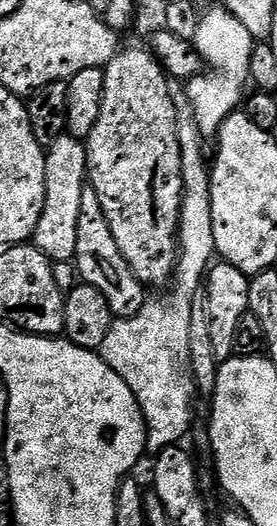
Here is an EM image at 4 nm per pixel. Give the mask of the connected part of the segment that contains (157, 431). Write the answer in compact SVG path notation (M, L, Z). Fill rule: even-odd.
M172 89L171 95L175 106L179 110L179 143L181 144L181 156L183 157L183 207L179 213L179 260L175 267L175 273L169 283L169 289L160 298L148 297L146 304L128 318L115 318L109 328L109 336L105 336L105 344L101 347L101 356L125 384L133 392L137 404L143 413L143 419L147 425L148 455L154 456L159 451L170 446L180 445L183 437L190 435L191 426L191 401L197 397L197 387L192 377L191 360L189 352L189 332L191 331L191 302L195 294L204 285L207 271L216 257L215 241L213 240L213 212L211 207L211 172L209 162L203 159L204 139L199 133L195 123L195 114L187 100L186 89Z

